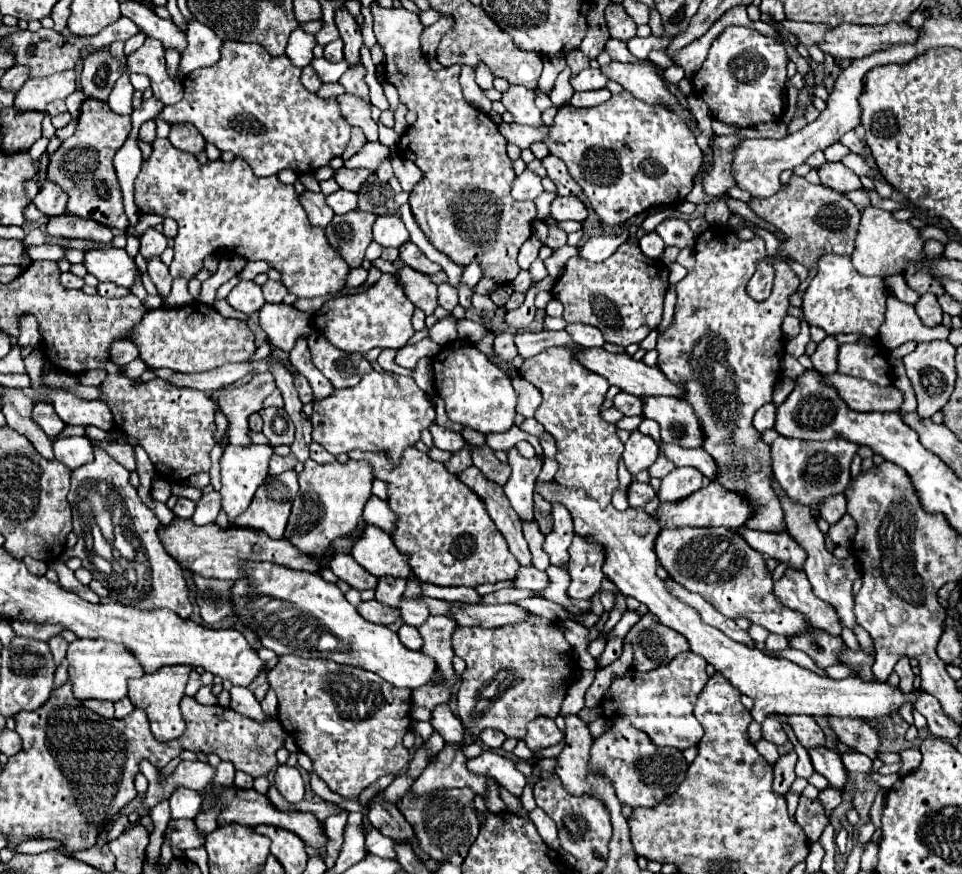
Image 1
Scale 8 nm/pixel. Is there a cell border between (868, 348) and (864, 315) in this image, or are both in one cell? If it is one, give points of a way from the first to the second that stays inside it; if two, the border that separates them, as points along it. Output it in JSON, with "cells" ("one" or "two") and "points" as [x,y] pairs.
{"cells":"two","points":[[860,335],[861,333],[864,333],[866,336],[869,336],[870,338],[878,338]]}

